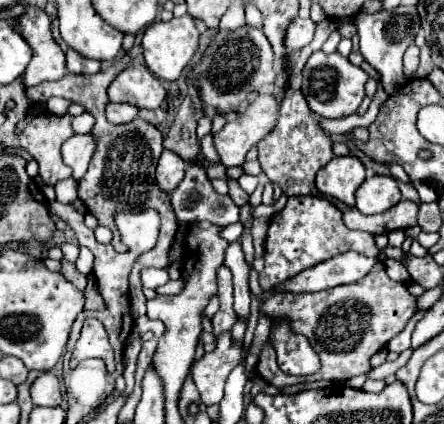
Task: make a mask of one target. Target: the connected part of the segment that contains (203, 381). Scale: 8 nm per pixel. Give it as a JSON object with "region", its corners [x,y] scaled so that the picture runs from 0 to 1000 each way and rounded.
{"region":[[[495,785],[486,823],[477,833],[459,833],[455,847],[437,851],[432,894],[464,955],[500,946],[505,903],[518,875],[536,861],[532,842],[554,842],[545,809],[527,809],[518,785]]]}

